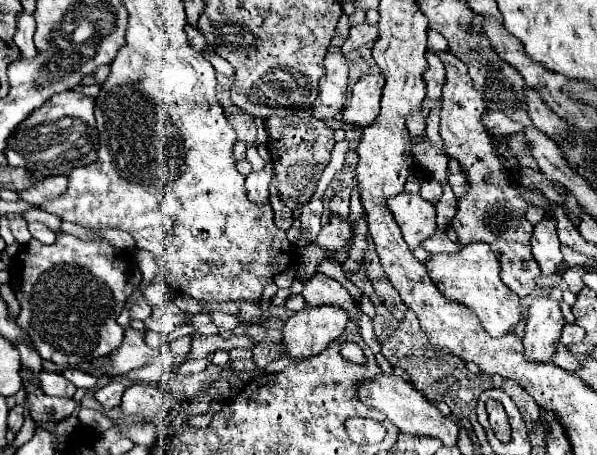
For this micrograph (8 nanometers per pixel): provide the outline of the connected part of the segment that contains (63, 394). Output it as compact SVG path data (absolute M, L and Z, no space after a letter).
M40 372L40 388L48 396L58 396L58 398L72 398L76 392L76 386L68 382L66 378L60 376L60 372Z

